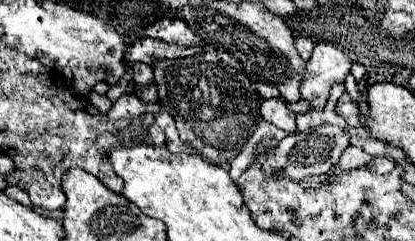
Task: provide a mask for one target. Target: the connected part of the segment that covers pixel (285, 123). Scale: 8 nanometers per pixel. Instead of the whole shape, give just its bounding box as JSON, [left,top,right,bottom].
[259,97,297,133]

